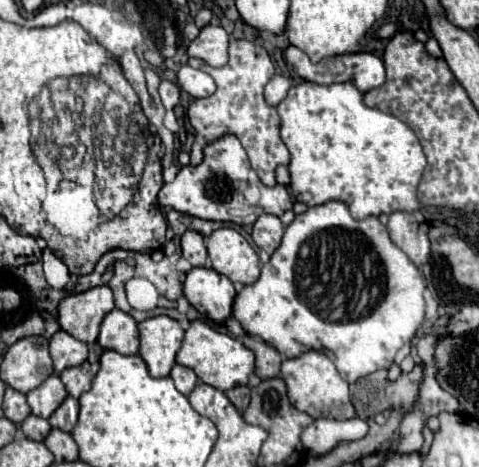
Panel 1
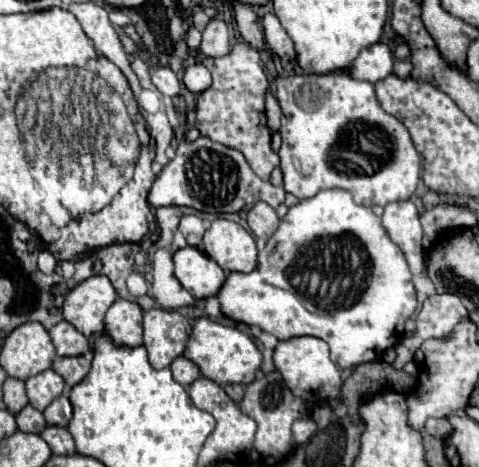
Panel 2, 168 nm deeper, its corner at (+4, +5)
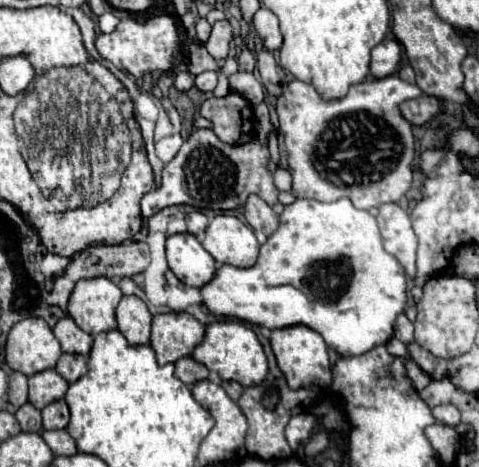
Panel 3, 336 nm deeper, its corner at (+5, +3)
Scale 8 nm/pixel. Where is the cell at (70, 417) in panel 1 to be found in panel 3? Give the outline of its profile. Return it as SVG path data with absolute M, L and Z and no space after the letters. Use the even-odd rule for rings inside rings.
M56 400L52 404L48 404L42 410L42 418L44 418L44 430L56 430L56 428L66 428L68 426L68 406L64 400Z

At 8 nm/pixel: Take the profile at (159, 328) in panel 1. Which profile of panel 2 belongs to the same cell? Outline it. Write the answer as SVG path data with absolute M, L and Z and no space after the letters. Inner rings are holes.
M153 308L145 312L143 328L143 346L149 352L153 368L165 368L179 358L191 336L191 320L181 316L177 310Z

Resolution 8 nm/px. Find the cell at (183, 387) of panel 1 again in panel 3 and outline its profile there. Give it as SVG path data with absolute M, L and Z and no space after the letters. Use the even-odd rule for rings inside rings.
M186 356L186 358L180 358L180 360L176 362L176 372L174 372L174 374L176 374L176 378L182 380L186 386L192 386L194 382L208 378L208 368L202 366L200 362L194 362L190 356Z

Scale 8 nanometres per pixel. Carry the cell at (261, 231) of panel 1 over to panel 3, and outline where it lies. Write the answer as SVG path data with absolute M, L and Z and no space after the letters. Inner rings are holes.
M254 194L248 198L244 206L244 218L254 230L264 232L266 236L274 234L278 228L278 216L274 214L274 210L260 196Z

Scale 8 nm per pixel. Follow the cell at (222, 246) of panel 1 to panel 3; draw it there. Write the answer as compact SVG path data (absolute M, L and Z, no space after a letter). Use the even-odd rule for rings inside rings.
M231 211L218 213L210 226L206 228L206 236L204 236L204 242L202 246L212 254L212 258L216 260L218 266L224 266L224 264L230 264L230 266L236 266L236 268L250 268L254 266L258 260L260 246L266 244L270 236L266 236L264 232L255 231L248 222L241 221L235 215L231 214Z

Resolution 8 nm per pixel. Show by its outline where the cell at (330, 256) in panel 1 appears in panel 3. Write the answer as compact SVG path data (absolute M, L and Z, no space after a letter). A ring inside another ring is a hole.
M298 198L286 206L280 216L280 228L260 248L258 262L252 268L222 266L216 276L200 290L204 304L212 314L234 316L238 320L280 330L288 326L308 326L318 332L328 348L342 358L370 352L374 346L386 344L396 326L398 314L408 302L408 286L402 264L384 250L376 218L352 206L350 198L336 202L320 202Z

